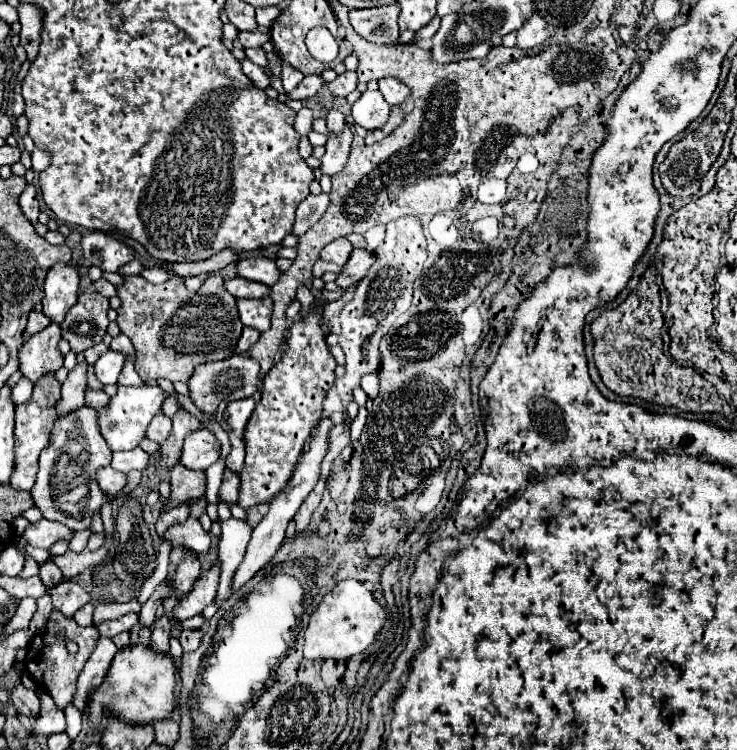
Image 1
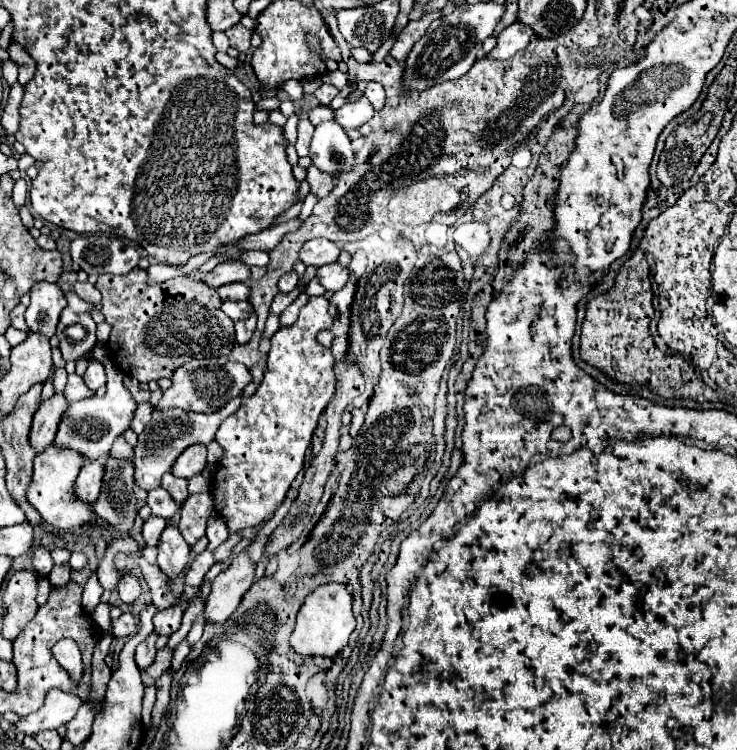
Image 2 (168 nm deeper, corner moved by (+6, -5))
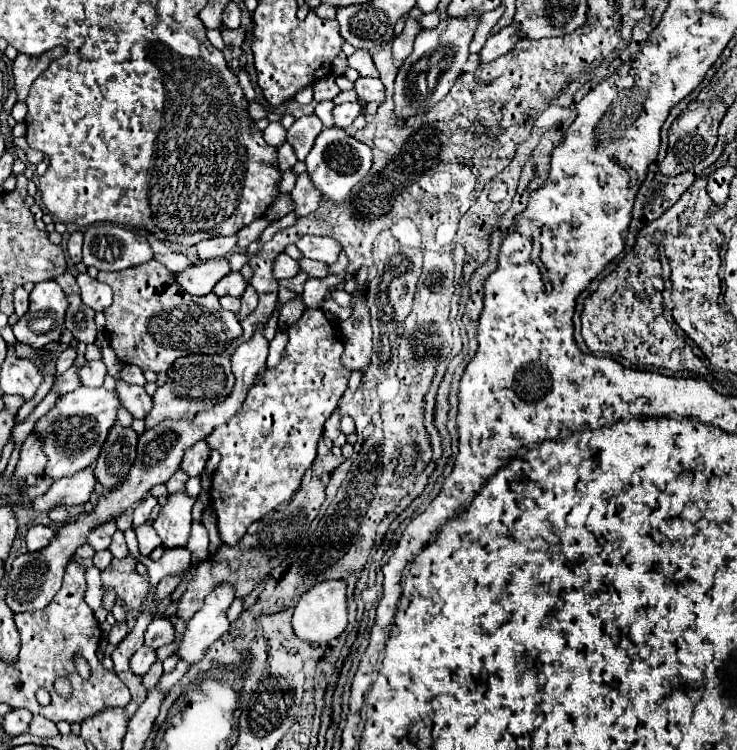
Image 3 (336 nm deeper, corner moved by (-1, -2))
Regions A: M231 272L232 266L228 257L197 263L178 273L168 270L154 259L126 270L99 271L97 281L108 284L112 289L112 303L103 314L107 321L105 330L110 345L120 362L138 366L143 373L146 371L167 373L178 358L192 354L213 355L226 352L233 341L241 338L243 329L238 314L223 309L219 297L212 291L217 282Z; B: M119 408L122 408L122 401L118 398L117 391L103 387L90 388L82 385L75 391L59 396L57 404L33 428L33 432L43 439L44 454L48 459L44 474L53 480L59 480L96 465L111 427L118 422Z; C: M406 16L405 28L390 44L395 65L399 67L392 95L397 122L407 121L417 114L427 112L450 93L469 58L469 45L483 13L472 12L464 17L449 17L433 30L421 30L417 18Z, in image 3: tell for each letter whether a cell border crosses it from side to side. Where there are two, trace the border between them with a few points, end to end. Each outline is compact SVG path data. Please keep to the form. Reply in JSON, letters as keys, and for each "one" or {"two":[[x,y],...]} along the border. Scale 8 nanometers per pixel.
{"A":{"two":[[176,273],[175,280],[189,293],[203,295],[211,292]]},"B":"one","C":{"two":[[421,30],[416,35],[410,54],[399,67]]}}

